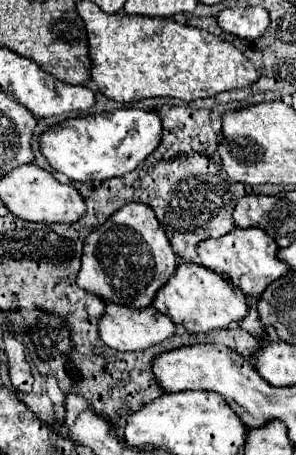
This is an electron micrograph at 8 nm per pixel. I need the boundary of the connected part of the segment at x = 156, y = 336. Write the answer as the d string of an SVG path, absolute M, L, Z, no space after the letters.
M106 302L104 314L98 322L98 332L100 338L114 350L120 352L128 352L128 350L144 350L148 346L154 346L166 338L170 338L174 334L174 324L168 316L160 314L158 310L154 310L152 306L148 306L148 310L128 310L128 306L114 306L110 302Z

